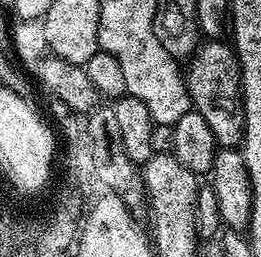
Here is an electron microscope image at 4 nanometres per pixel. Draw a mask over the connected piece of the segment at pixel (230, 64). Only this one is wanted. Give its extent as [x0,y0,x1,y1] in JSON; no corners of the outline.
[183,39,244,149]

